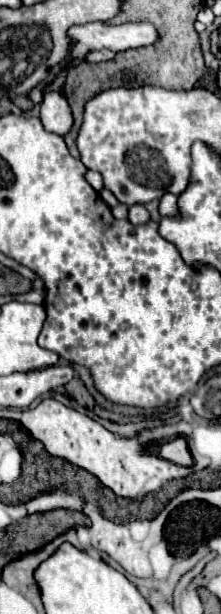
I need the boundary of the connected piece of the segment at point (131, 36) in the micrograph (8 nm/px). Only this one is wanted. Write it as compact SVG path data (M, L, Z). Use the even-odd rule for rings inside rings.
M90 22L90 24L84 24L84 26L72 26L68 30L68 38L70 38L70 52L68 56L64 58L64 62L60 62L58 66L52 66L48 68L48 76L44 82L40 82L38 86L34 86L32 90L28 90L28 98L34 102L34 104L42 104L42 98L44 98L44 86L52 84L62 70L70 70L74 66L78 66L80 62L86 60L86 56L94 50L102 50L102 48L110 48L114 52L122 52L122 50L128 50L128 48L134 48L134 46L148 46L150 42L154 42L156 38L156 30L152 24L148 22L138 22L138 24L122 24L122 26L106 26L104 22Z

